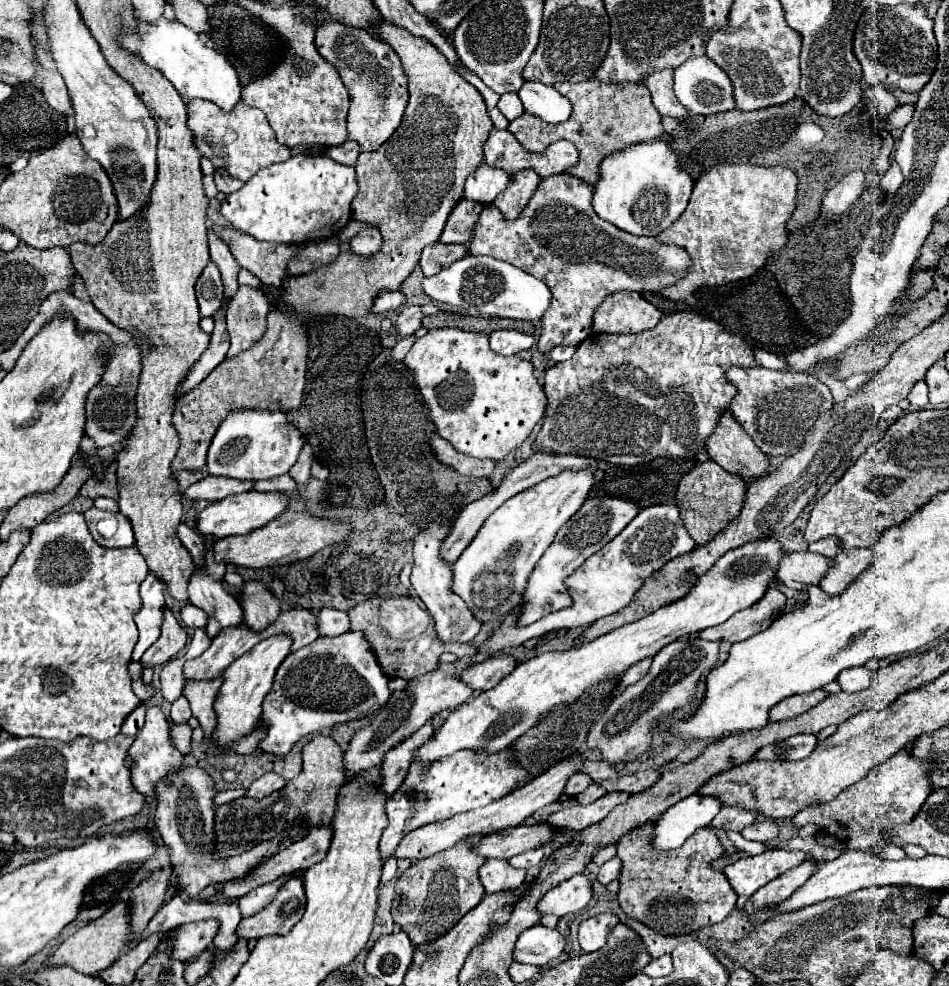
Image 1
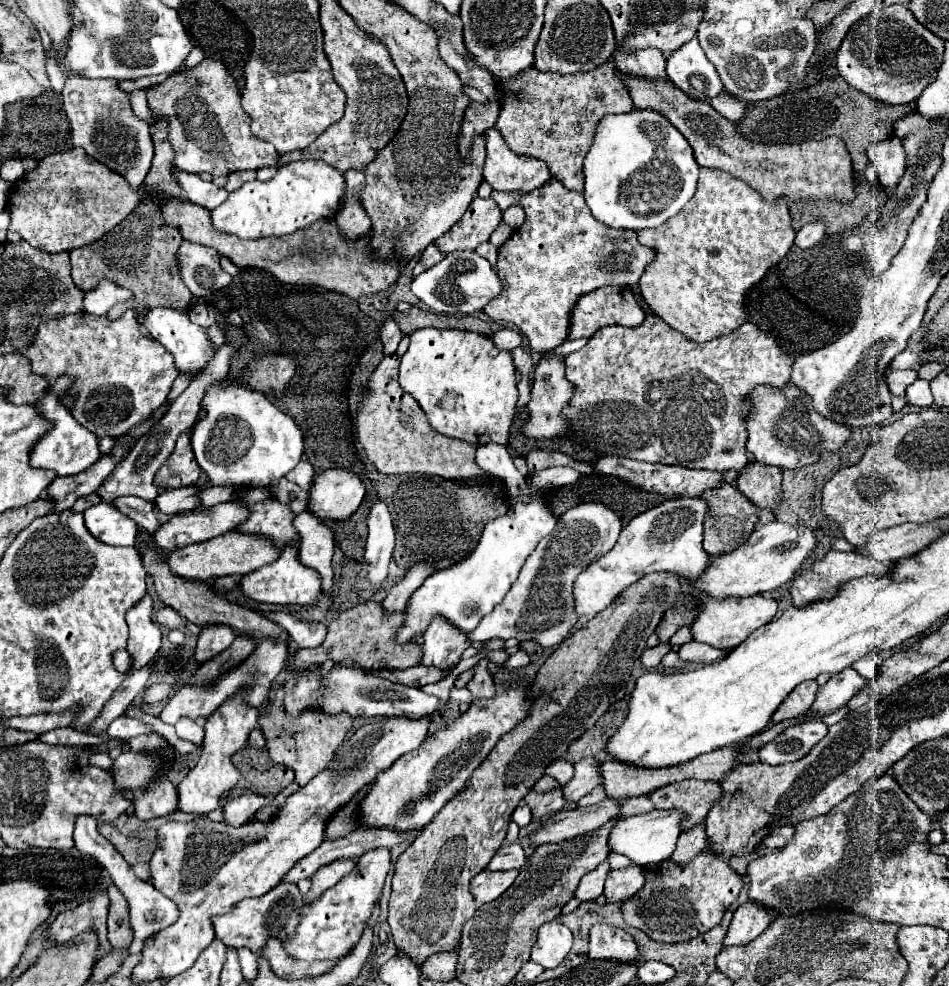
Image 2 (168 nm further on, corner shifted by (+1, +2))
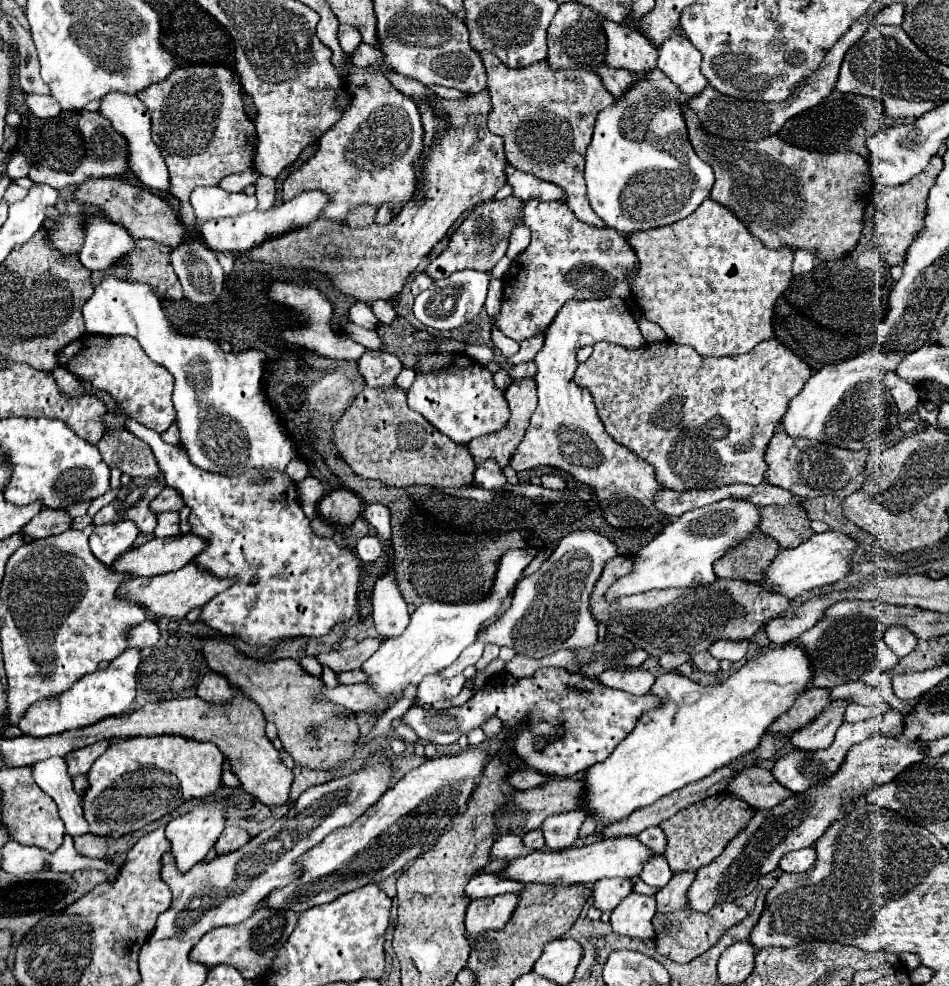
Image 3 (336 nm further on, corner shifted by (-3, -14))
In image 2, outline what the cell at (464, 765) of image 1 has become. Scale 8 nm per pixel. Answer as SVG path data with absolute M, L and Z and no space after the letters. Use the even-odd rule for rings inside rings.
M373 848L365 852L357 862L355 872L339 880L333 888L329 888L321 896L317 904L313 904L309 910L303 912L299 926L287 936L289 954L301 960L315 960L315 958L325 960L325 958L339 958L347 954L361 938L371 908L381 896L389 866L391 866L389 848Z

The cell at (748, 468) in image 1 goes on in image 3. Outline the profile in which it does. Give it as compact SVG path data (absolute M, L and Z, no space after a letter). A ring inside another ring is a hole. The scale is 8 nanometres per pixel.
M793 506L761 508L759 530L765 536L771 536L781 548L797 548L801 542L809 540L815 534L807 512Z

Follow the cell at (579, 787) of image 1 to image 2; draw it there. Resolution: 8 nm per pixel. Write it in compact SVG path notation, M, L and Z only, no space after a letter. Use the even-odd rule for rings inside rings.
M561 786L549 790L549 792L535 792L533 790L533 792L529 792L529 796L525 796L525 800L531 806L535 820L547 818L547 816L559 812L561 808L565 808L565 804L567 804Z

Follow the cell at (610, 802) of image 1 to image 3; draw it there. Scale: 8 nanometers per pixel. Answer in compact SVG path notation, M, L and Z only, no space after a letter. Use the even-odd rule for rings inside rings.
M653 826L653 828L647 828L645 832L641 832L641 842L653 850L655 854L663 854L665 852L665 846L667 846L667 840L665 840L665 834L659 826Z

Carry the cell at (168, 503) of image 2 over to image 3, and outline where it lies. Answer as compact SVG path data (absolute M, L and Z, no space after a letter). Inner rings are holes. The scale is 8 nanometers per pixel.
M165 512L157 514L157 528L153 532L155 538L171 538L179 534L179 514L177 512Z

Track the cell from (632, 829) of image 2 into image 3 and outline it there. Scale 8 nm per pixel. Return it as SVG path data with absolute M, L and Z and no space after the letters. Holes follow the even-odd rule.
M635 836L623 838L607 838L581 848L567 848L565 852L531 852L527 856L517 856L509 860L509 864L497 874L507 880L515 880L521 884L555 884L555 886L571 886L571 884L595 884L603 876L619 876L619 878L635 878L641 874L641 864L645 864L645 856L653 856Z

